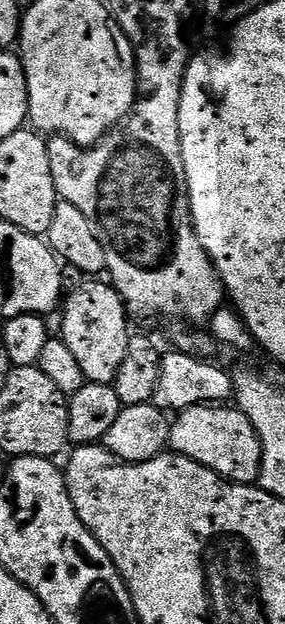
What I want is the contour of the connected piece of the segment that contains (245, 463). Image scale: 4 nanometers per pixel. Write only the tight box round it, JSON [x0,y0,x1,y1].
[168,405,262,486]

